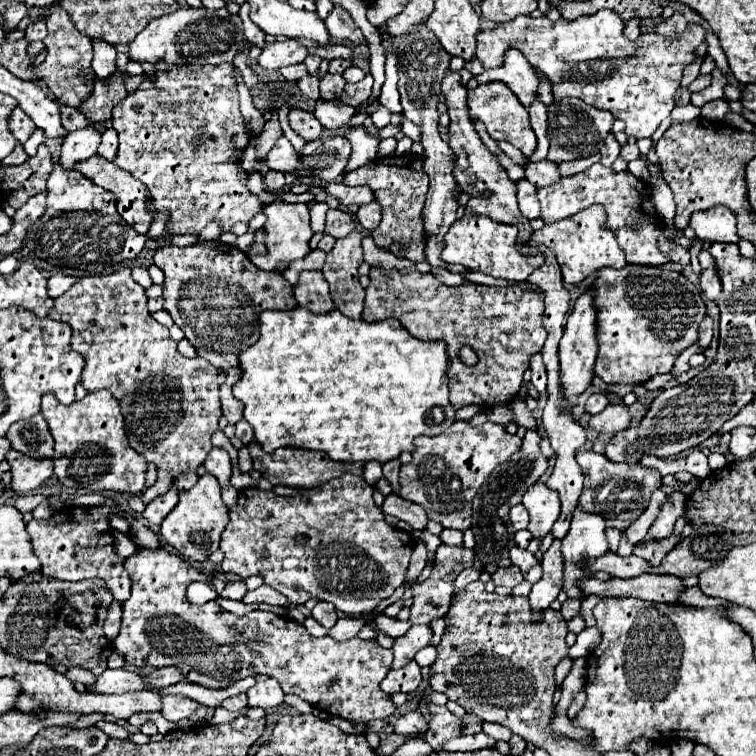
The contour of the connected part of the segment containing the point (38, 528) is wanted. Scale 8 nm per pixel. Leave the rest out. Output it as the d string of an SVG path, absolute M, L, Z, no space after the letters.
M64 507L56 511L48 521L32 519L26 525L26 531L32 541L32 551L42 563L42 573L46 577L64 579L64 581L82 581L90 577L100 577L106 581L116 601L126 601L130 597L130 577L124 569L124 559L114 553L112 547L112 529L108 525L108 513L114 513L104 507L82 509L82 507Z

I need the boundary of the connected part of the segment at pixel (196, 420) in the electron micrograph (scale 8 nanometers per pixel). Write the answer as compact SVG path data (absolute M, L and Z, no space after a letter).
M122 267L110 275L78 279L64 295L56 299L56 305L48 317L64 321L72 327L72 349L78 351L86 361L82 385L88 391L108 389L120 401L130 447L138 453L156 453L156 459L146 461L156 465L158 481L142 491L142 501L150 503L156 495L166 493L168 485L172 485L178 475L196 471L212 449L210 437L218 429L218 421L222 417L220 385L226 381L226 373L202 357L188 359L178 353L176 341L168 335L168 327L154 321L152 313L148 311L146 291L132 279L132 269Z

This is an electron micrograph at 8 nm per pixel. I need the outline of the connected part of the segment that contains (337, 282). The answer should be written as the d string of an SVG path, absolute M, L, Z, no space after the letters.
M352 231L338 239L322 267L336 309L352 319L358 319L364 307L364 289L358 281L358 267L364 263L360 237L360 231Z

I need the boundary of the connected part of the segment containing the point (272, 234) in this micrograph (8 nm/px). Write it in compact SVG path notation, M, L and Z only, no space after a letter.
M276 201L264 207L266 213L266 247L268 253L266 255L255 255L250 257L252 263L258 269L264 271L274 271L280 263L292 263L298 259L304 259L312 249L310 249L310 239L312 239L312 229L310 229L310 215L308 215L308 207L302 203L284 203L284 201Z

